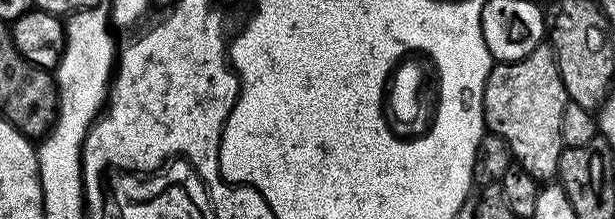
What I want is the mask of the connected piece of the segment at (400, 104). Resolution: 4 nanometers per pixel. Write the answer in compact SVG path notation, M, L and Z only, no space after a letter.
M404 49L392 65L388 65L388 73L384 73L384 91L380 93L382 101L386 101L386 115L390 115L390 127L400 135L408 135L412 141L424 141L439 124L438 101L442 95L443 84L438 79L440 61L428 53L428 49Z

